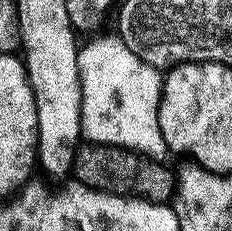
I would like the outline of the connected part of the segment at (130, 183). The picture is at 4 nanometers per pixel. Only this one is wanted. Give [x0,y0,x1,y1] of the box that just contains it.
[72,146,176,204]

